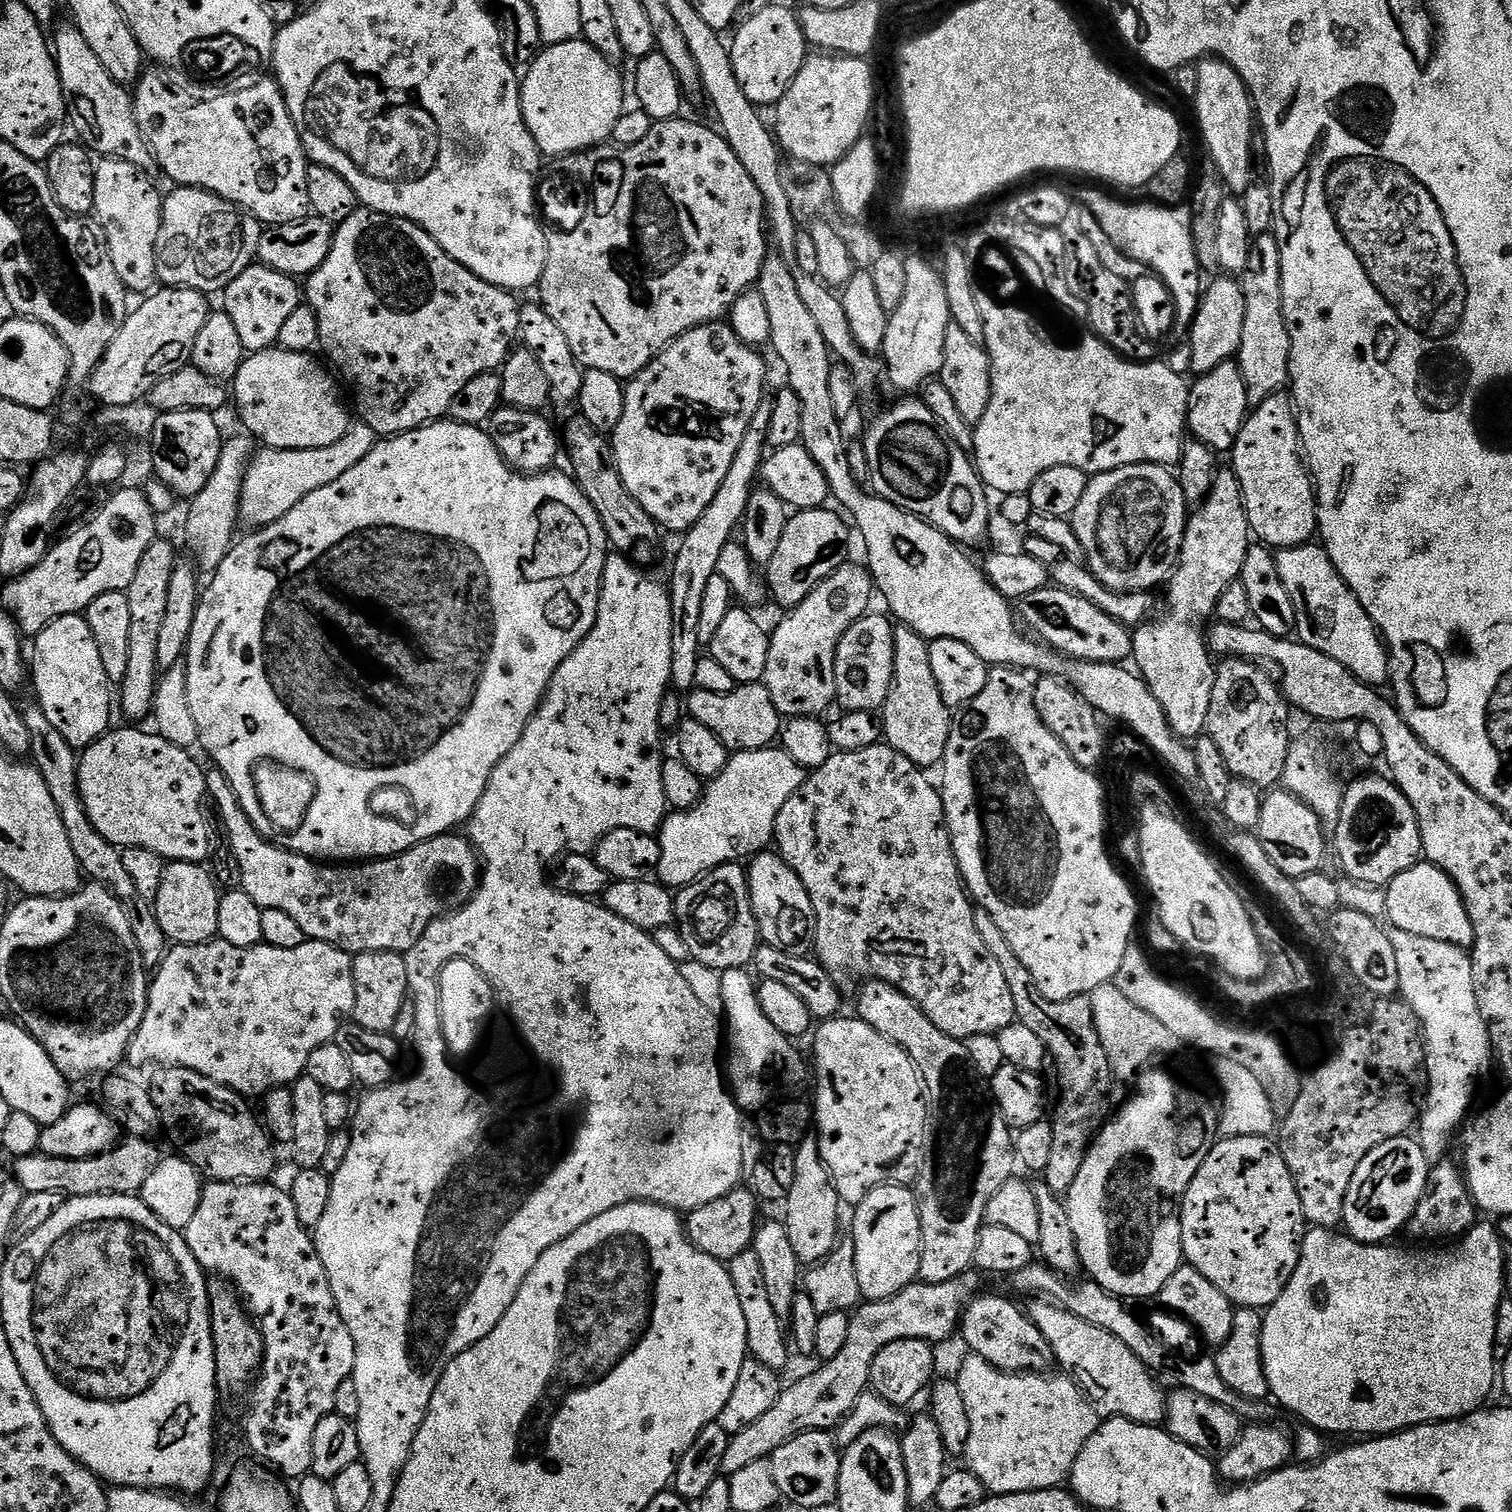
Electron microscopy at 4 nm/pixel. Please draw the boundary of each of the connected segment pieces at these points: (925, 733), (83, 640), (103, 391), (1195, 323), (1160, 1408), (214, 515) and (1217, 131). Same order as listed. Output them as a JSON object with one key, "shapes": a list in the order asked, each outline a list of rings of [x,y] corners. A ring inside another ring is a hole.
{"shapes":[[[[903,626],[895,629],[894,678],[892,689],[882,709],[884,740],[898,754],[910,758],[922,770],[929,770],[943,761],[946,742],[950,742],[953,709],[942,702],[938,681],[930,670],[929,641],[920,636],[913,628]]],[[[80,614],[58,618],[36,635],[33,644],[30,652],[36,657],[30,660],[30,684],[36,687],[40,709],[72,748],[89,748],[113,723],[114,696],[108,693],[106,670],[102,670],[102,658],[87,619]]],[[[164,286],[141,300],[144,301],[137,308],[135,305],[129,311],[86,385],[87,391],[92,391],[93,398],[103,406],[126,406],[143,401],[157,382],[191,361],[194,341],[202,326],[206,326],[210,305],[209,297],[203,292]]],[[[1218,276],[1209,287],[1205,287],[1201,302],[1196,309],[1190,329],[1190,343],[1193,348],[1191,371],[1203,374],[1214,370],[1214,366],[1229,363],[1239,353],[1242,342],[1242,321],[1246,318],[1246,298],[1237,279]]],[[[1036,1298],[1029,1304],[1032,1305],[1027,1305],[1028,1317],[1035,1322],[1038,1330],[1042,1330],[1042,1338],[1046,1338],[1046,1342],[1050,1342],[1050,1350],[1054,1354],[1056,1364],[1059,1367],[1064,1367],[1065,1369],[1061,1369],[1080,1385],[1080,1391],[1088,1397],[1093,1410],[1099,1416],[1102,1418],[1121,1416],[1139,1424],[1153,1426],[1160,1426],[1165,1423],[1166,1392],[1163,1392],[1156,1385],[1157,1377],[1153,1375],[1150,1369],[1124,1343],[1118,1342],[1118,1338],[1114,1338],[1114,1334],[1110,1334],[1090,1322],[1082,1322],[1082,1318],[1078,1318],[1078,1314],[1070,1314],[1059,1304],[1054,1304],[1050,1300]]],[[[251,435],[232,436],[223,441],[220,446],[218,466],[214,466],[214,474],[202,486],[198,495],[191,497],[188,508],[188,544],[192,547],[191,555],[201,573],[211,574],[222,566],[228,549],[234,543],[236,528],[240,519],[240,495],[242,482],[248,469],[248,462],[254,455],[254,440]]],[[[1205,58],[1198,64],[1198,90],[1194,99],[1200,132],[1208,147],[1211,163],[1216,165],[1225,189],[1243,194],[1253,183],[1252,128],[1254,132],[1254,105],[1248,87],[1225,60]]]]}

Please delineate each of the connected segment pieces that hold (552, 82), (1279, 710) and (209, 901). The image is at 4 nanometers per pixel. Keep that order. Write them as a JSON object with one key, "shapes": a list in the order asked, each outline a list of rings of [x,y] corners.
{"shapes":[[[[583,38],[547,45],[531,64],[527,65],[520,85],[520,105],[524,115],[524,125],[530,130],[534,142],[541,153],[548,156],[571,157],[584,154],[587,148],[593,150],[607,145],[612,139],[614,122],[626,110],[624,104],[624,80],[620,77],[617,65],[603,56]]],[[[1224,658],[1219,661],[1214,694],[1210,698],[1206,735],[1214,738],[1218,750],[1222,750],[1222,758],[1226,758],[1226,766],[1231,770],[1235,779],[1250,782],[1261,790],[1275,789],[1283,781],[1290,743],[1288,712],[1290,713],[1290,705],[1285,700],[1273,673],[1267,667],[1250,660],[1235,658]]],[[[181,860],[165,863],[162,886],[154,901],[158,926],[172,944],[201,944],[218,936],[218,906],[221,889],[216,889],[210,873],[203,863],[191,864]]]]}

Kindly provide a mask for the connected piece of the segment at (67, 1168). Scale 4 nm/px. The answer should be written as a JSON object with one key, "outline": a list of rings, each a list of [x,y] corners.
{"outline":[[[125,1135],[107,1152],[90,1158],[58,1158],[54,1154],[21,1156],[15,1161],[16,1181],[24,1187],[25,1193],[43,1194],[54,1192],[66,1198],[74,1196],[130,1196],[139,1193],[140,1187],[154,1174],[162,1153],[151,1139],[142,1136]]]}

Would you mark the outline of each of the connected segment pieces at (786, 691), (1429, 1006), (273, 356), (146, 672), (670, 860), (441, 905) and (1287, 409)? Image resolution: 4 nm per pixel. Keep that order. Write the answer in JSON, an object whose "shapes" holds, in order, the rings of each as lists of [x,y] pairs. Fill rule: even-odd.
{"shapes":[[[[845,562],[830,578],[818,582],[796,608],[783,613],[780,625],[770,632],[770,658],[762,683],[770,690],[781,717],[819,717],[836,699],[838,642],[854,622],[869,615],[874,597],[872,574],[863,563]]],[[[1347,878],[1338,879],[1338,898],[1340,899],[1341,908],[1349,908],[1350,910],[1358,910],[1358,914],[1366,914],[1366,918],[1374,918],[1374,922],[1378,922],[1378,926],[1384,928],[1386,938],[1390,942],[1390,946],[1394,946],[1394,954],[1398,957],[1398,982],[1400,983],[1399,995],[1409,1004],[1414,1010],[1414,1014],[1418,1018],[1420,1028],[1424,1032],[1424,1070],[1426,1073],[1426,1092],[1428,1088],[1428,1097],[1423,1097],[1422,1107],[1418,1112],[1418,1139],[1422,1150],[1426,1154],[1429,1165],[1434,1165],[1438,1161],[1445,1159],[1448,1148],[1448,1143],[1452,1140],[1452,1135],[1461,1131],[1462,1125],[1469,1119],[1468,1111],[1472,1108],[1472,1099],[1476,1096],[1476,1087],[1480,1084],[1480,1079],[1484,1076],[1484,1071],[1487,1070],[1488,1064],[1493,1063],[1494,1057],[1492,1054],[1492,1039],[1488,1033],[1486,1022],[1482,1018],[1482,1014],[1478,1010],[1478,998],[1474,998],[1474,974],[1472,973],[1472,958],[1465,949],[1454,946],[1450,942],[1438,942],[1438,938],[1422,938],[1422,934],[1410,934],[1410,930],[1402,930],[1398,926],[1394,926],[1388,919],[1388,907],[1386,906],[1387,891],[1383,887],[1367,884],[1366,882],[1358,882],[1357,880],[1349,880]]],[[[279,346],[245,355],[234,381],[234,404],[236,400],[240,420],[249,428],[245,429],[261,445],[282,450],[314,450],[322,446],[334,446],[334,442],[338,442],[338,438],[346,434],[350,423],[349,405],[348,408],[344,405],[344,400],[332,381],[333,373],[327,367],[324,369],[314,357],[315,355],[306,352],[295,352]]],[[[157,538],[146,554],[142,554],[142,562],[138,562],[138,570],[134,573],[134,582],[130,582],[127,590],[130,598],[130,663],[126,669],[126,678],[118,686],[118,708],[132,722],[140,722],[152,710],[158,673],[161,671],[158,666],[158,633],[166,615],[170,577],[174,574],[177,559],[175,546],[164,538]]],[[[769,746],[762,750],[731,753],[724,769],[705,783],[700,801],[694,807],[672,810],[665,815],[658,833],[659,883],[669,889],[679,890],[718,866],[744,862],[765,851],[773,843],[782,806],[786,806],[786,802],[802,787],[805,779],[806,769],[794,762],[794,758],[790,758],[790,754],[783,747]]],[[[212,770],[206,776],[206,792],[216,803],[220,811],[220,820],[224,823],[224,832],[228,835],[228,844],[232,847],[232,856],[240,867],[239,887],[260,909],[282,910],[302,926],[309,940],[326,942],[344,952],[398,952],[407,954],[426,934],[426,930],[441,916],[468,903],[475,894],[482,875],[482,861],[472,846],[472,841],[460,834],[435,836],[421,844],[415,844],[410,850],[397,856],[386,856],[367,862],[348,862],[341,866],[336,862],[311,860],[309,856],[300,856],[287,846],[280,848],[269,837],[263,836],[246,818],[246,810],[238,806],[238,798],[230,782],[219,770]]],[[[1287,395],[1266,398],[1249,411],[1230,459],[1242,490],[1251,535],[1259,543],[1273,550],[1297,548],[1317,535],[1316,490],[1302,455],[1296,409]]]]}

